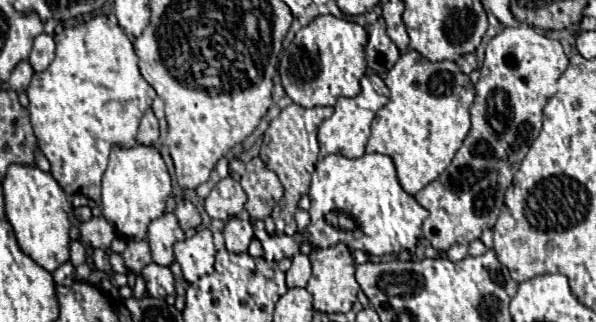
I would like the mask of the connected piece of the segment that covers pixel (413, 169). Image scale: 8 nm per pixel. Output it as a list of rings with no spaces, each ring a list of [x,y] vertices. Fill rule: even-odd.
[[[408,50],[400,56],[400,60],[394,64],[394,68],[386,76],[386,86],[390,90],[388,104],[376,114],[372,122],[372,136],[366,144],[368,154],[386,154],[392,158],[398,182],[408,194],[420,192],[424,186],[428,186],[432,180],[436,180],[452,162],[454,154],[462,146],[464,138],[470,130],[470,106],[474,102],[474,86],[466,74],[460,72],[460,68],[450,62],[428,62],[424,56],[420,56],[416,50]]]

